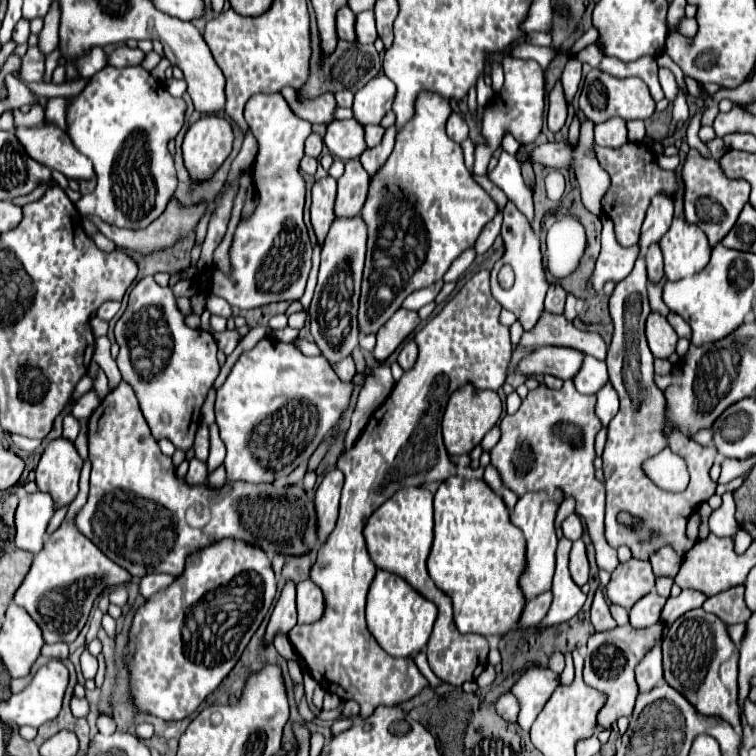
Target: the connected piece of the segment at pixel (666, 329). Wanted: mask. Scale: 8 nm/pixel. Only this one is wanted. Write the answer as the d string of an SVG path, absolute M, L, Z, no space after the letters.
M649 313L645 335L647 335L647 341L649 341L649 349L655 357L667 359L675 351L677 333L669 325L669 321L665 317L661 317L659 313Z

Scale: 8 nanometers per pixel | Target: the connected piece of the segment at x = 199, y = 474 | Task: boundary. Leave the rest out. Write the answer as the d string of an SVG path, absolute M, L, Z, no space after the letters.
M191 459L189 471L187 471L187 481L193 483L193 485L207 481L207 463L203 463L199 459Z

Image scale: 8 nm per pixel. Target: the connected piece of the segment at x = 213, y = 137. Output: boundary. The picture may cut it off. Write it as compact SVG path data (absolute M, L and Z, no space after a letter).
M201 115L183 141L183 159L191 179L209 179L233 149L233 127L223 115Z

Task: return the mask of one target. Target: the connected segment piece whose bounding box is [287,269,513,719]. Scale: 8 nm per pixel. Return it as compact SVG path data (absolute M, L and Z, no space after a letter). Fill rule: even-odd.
M483 269L415 333L419 347L415 367L403 373L385 403L371 415L357 443L337 459L337 467L345 473L339 521L325 539L325 545L319 547L319 557L309 573L309 579L323 591L325 613L321 621L313 625L295 625L287 637L313 679L341 701L357 701L363 719L369 717L377 705L403 703L427 685L427 679L423 675L419 677L413 659L391 657L369 633L365 599L377 567L369 559L363 527L369 515L393 497L393 493L407 487L423 487L431 481L443 481L443 473L447 479L457 471L457 465L449 461L441 435L443 409L451 393L463 383L493 391L505 383L513 349L509 327L499 323L499 313L501 305L489 293L489 271ZM441 459L445 459L445 469L435 471Z

